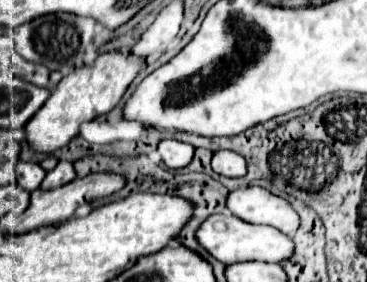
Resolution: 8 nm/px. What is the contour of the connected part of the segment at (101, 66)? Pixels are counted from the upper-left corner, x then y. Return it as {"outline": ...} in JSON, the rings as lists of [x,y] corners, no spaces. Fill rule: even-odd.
{"outline":[[[114,50],[114,52],[100,54],[88,66],[84,64],[72,70],[68,76],[64,76],[58,82],[48,102],[44,102],[44,106],[26,124],[26,132],[28,132],[26,140],[34,150],[46,152],[46,154],[66,146],[78,134],[82,122],[94,120],[96,116],[110,112],[122,100],[126,88],[144,66],[146,66],[144,58],[134,56],[132,52],[126,52],[126,50]]]}

